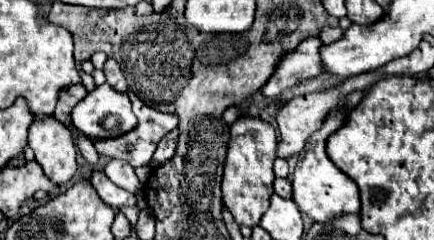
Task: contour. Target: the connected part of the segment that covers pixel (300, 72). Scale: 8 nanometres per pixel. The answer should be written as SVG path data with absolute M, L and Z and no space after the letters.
M319 38L303 40L295 52L283 56L275 74L261 88L261 92L267 98L277 98L283 90L299 84L301 80L319 76L321 74L321 56L319 56L321 46L323 42Z

